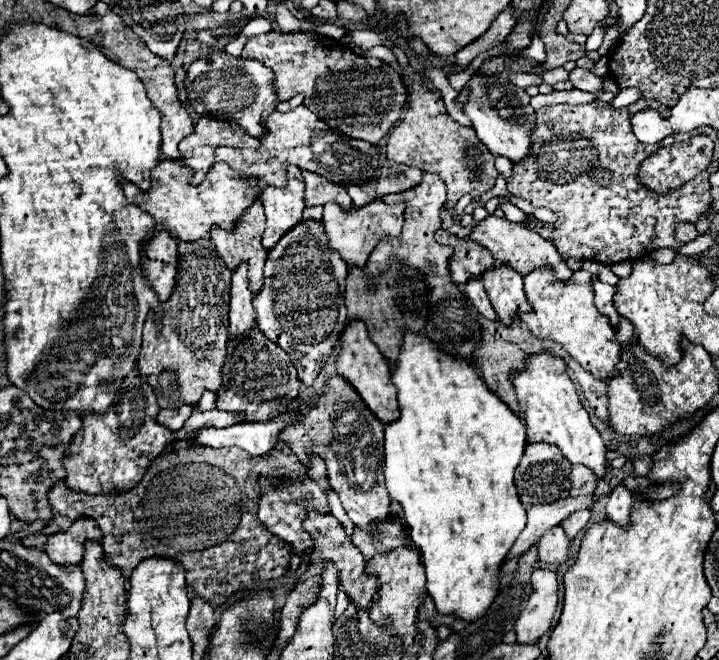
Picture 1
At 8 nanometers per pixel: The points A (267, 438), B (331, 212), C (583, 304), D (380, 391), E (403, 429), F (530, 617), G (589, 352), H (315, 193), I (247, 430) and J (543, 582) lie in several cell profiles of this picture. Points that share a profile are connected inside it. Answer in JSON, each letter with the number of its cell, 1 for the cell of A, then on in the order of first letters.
{"A":1,"B":2,"C":3,"D":4,"E":5,"F":6,"G":3,"H":7,"I":1,"J":6}

